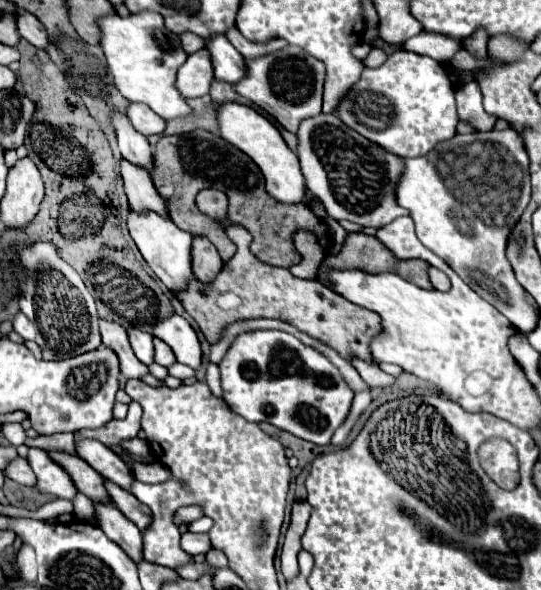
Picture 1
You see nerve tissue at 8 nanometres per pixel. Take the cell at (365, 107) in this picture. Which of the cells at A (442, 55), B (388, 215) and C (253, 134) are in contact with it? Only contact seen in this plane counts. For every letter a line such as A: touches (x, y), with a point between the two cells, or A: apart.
A: touches (425, 55)
B: touches (366, 137)
C: apart

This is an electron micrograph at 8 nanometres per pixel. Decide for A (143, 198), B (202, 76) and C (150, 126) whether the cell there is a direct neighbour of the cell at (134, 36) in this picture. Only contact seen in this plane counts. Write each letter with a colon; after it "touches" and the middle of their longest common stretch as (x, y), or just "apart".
A: apart
B: touches (176, 77)
C: touches (148, 107)

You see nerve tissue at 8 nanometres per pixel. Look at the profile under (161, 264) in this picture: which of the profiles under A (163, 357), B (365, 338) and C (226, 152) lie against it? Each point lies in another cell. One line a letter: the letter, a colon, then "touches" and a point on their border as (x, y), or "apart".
A: apart
B: touches (183, 286)
C: touches (178, 226)

